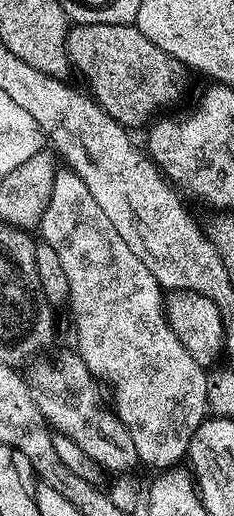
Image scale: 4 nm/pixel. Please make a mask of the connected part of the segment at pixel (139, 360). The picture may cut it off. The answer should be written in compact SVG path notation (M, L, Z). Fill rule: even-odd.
M59 172L57 174L53 184L53 194L49 199L49 206L45 210L41 223L42 230L42 241L47 242L49 248L53 248L53 252L57 252L57 257L60 258L61 264L65 268L65 276L69 276L69 292L71 293L69 307L71 306L71 314L75 317L76 344L74 343L74 345L96 379L102 380L104 383L107 381L111 385L111 390L115 393L113 409L125 424L125 428L129 428L129 436L133 436L133 448L137 448L140 463L144 467L146 465L152 466L152 471L155 472L162 472L180 465L187 458L187 449L191 447L191 441L197 432L197 428L209 414L207 405L208 371L199 366L197 360L193 360L193 356L189 356L189 352L185 352L185 344L181 344L181 340L177 340L177 336L169 328L165 313L165 291L163 287L159 285L159 281L155 279L153 272L149 268L145 268L145 264L141 264L141 260L137 260L137 256L133 256L129 244L125 244L125 240L121 240L121 236L117 236L117 228L113 228L113 224L109 224L109 216L105 216L105 212L101 212L101 208L97 208L97 200L93 200L89 188L85 188L85 184L76 174L70 172Z

